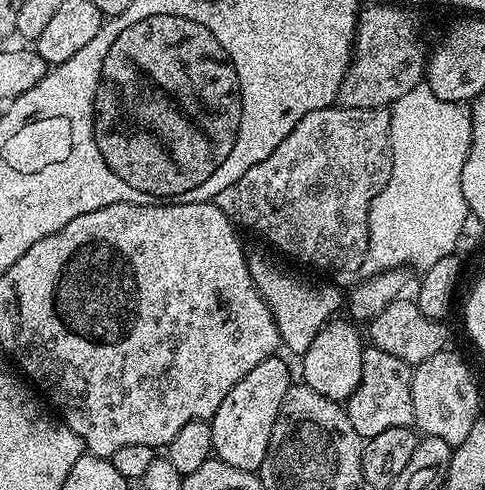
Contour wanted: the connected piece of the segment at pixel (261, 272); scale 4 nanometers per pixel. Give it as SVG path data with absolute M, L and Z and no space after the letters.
M251 252L248 255L250 277L258 289L258 293L266 301L270 313L274 317L274 325L278 325L280 342L283 350L293 351L296 357L303 357L306 349L314 342L314 337L330 322L333 322L336 310L342 307L342 291L332 283L320 283L315 287L308 279L287 271L280 263L275 263L262 252Z

